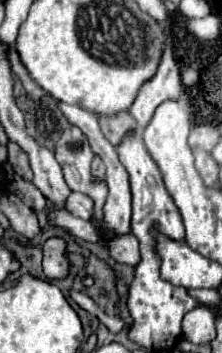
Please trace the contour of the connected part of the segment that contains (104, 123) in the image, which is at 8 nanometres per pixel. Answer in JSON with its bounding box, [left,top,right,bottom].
[98,111,136,145]

